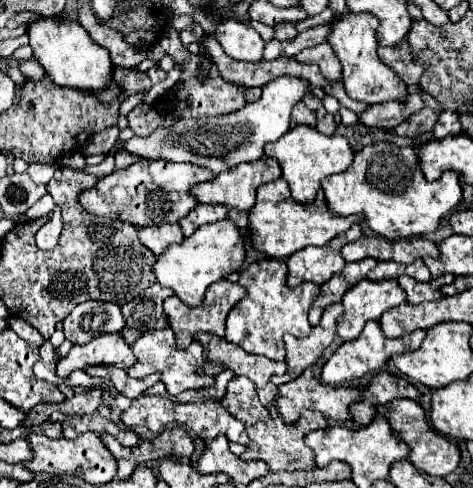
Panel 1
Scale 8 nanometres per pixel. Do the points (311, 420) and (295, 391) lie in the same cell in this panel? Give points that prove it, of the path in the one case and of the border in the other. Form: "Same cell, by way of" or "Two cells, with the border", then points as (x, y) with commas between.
Two cells, with the border (279, 416), (287, 424), (294, 424), (298, 421), (303, 410), (311, 409), (323, 413), (330, 422)

